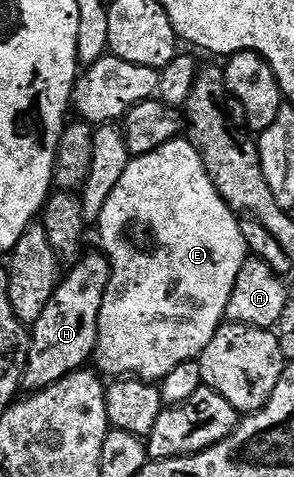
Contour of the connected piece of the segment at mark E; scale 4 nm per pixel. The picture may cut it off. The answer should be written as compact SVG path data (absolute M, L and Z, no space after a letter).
M179 136L152 152L131 157L128 168L124 168L124 176L120 176L120 184L112 188L112 196L108 196L108 204L104 204L100 212L96 229L98 229L98 238L102 241L101 253L106 255L110 263L110 279L100 308L98 339L92 359L97 373L102 376L114 374L110 376L137 376L143 380L160 380L168 376L168 372L172 372L176 364L184 364L197 359L204 352L204 348L208 348L208 340L212 340L219 326L223 325L228 300L234 291L238 273L248 260L248 251L246 238L241 235L239 215L231 210L229 204L220 196L220 192L216 192L194 145L187 142L185 137Z

